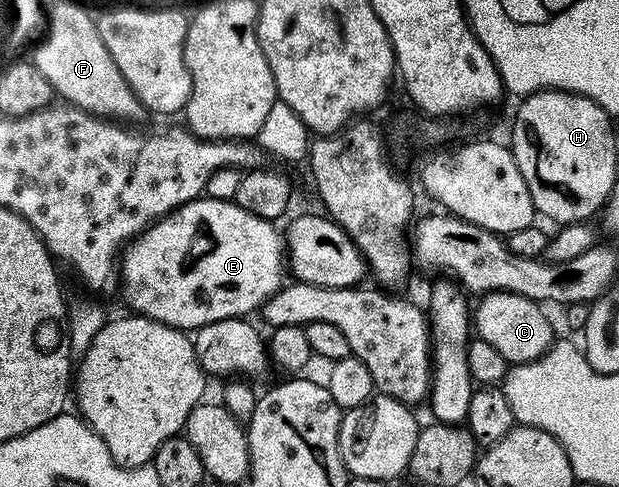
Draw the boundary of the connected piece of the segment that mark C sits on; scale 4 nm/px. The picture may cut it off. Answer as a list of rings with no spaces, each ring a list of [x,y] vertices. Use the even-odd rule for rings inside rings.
[[[495,291],[484,294],[473,310],[473,326],[478,339],[493,346],[507,363],[516,365],[539,359],[555,341],[553,328],[540,303],[517,293]]]

